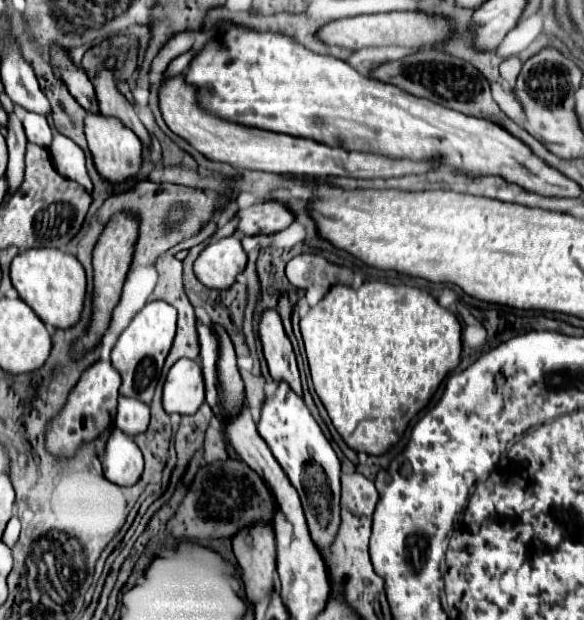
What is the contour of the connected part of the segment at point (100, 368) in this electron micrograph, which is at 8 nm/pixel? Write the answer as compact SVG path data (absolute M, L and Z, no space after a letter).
M96 361L92 367L88 367L82 373L80 381L76 383L74 391L70 393L64 411L50 425L48 451L52 451L54 455L70 457L74 455L78 445L92 441L102 429L114 425L118 389L120 389L120 373L112 367L110 361Z

